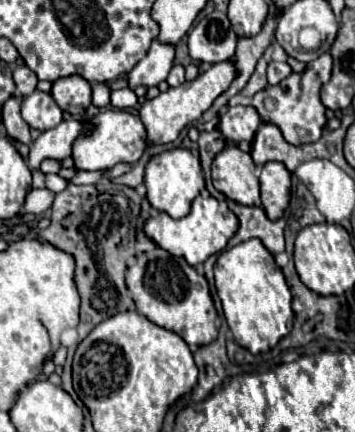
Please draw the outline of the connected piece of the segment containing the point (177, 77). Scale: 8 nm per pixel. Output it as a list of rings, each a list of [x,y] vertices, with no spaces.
[[[173,65],[171,73],[169,73],[169,77],[167,77],[167,83],[169,83],[171,87],[179,87],[183,81],[185,81],[185,69],[183,69],[183,65]]]

